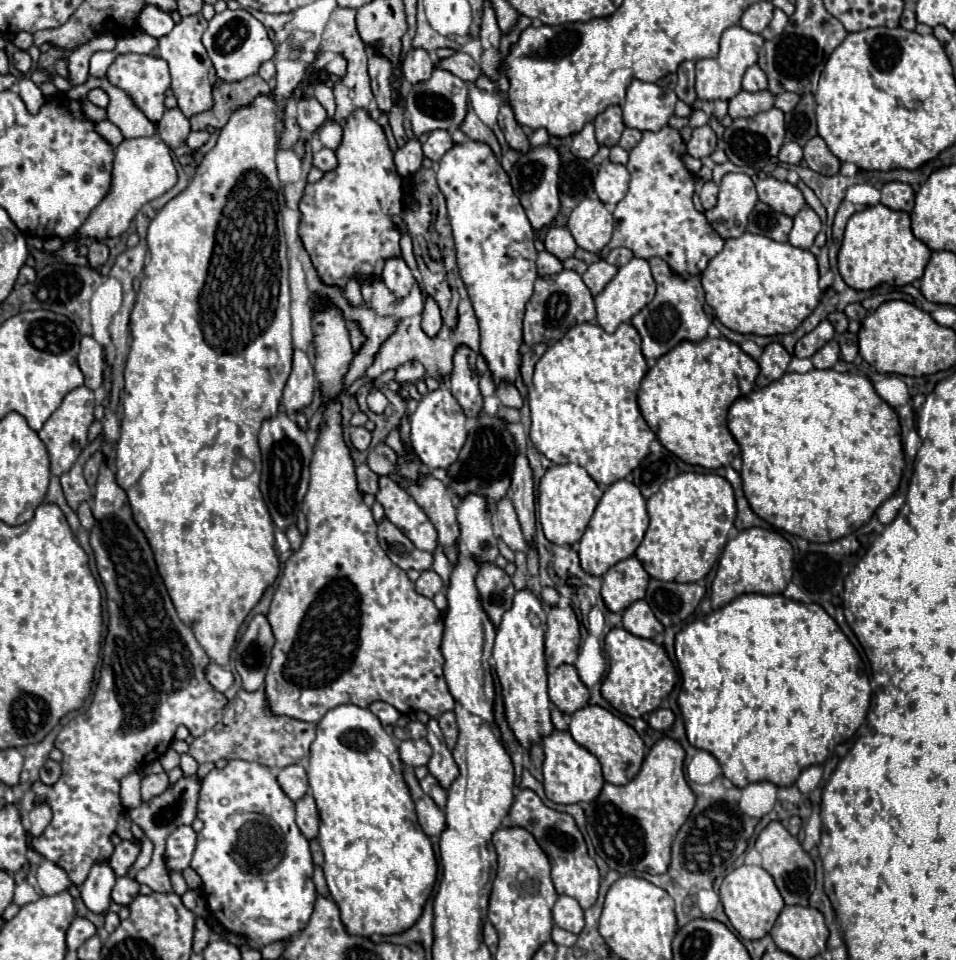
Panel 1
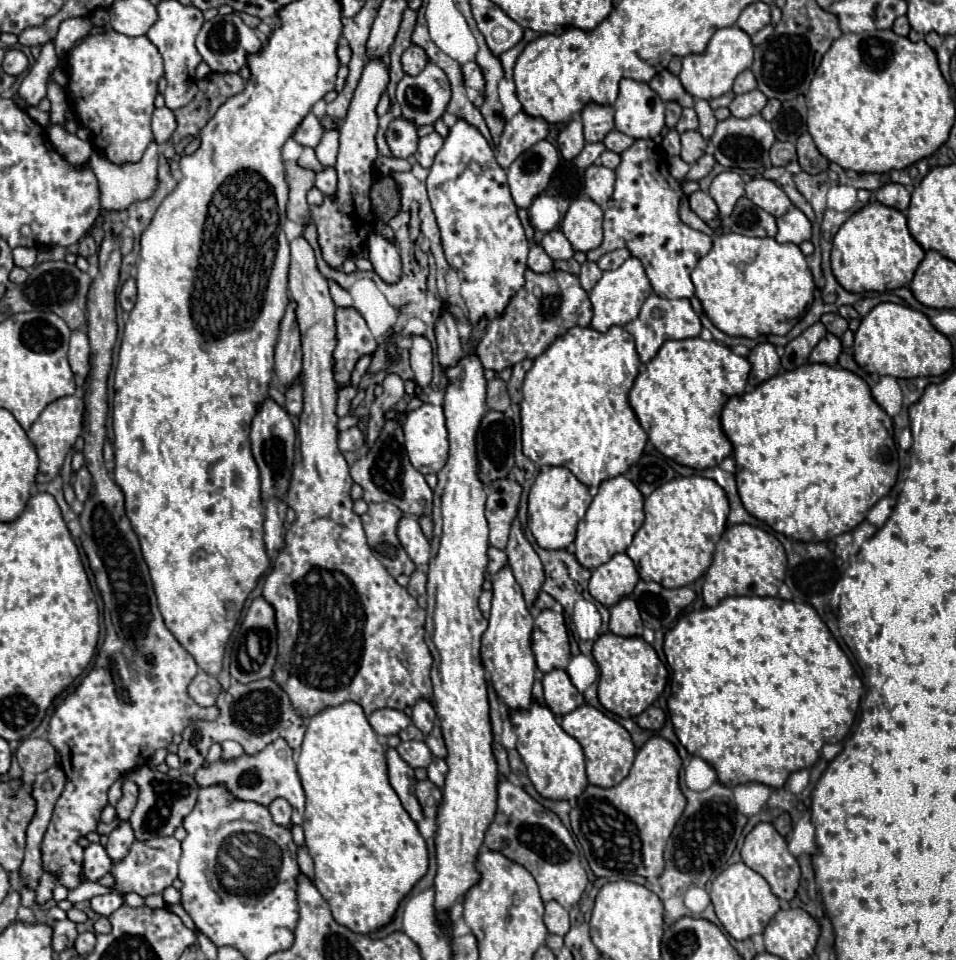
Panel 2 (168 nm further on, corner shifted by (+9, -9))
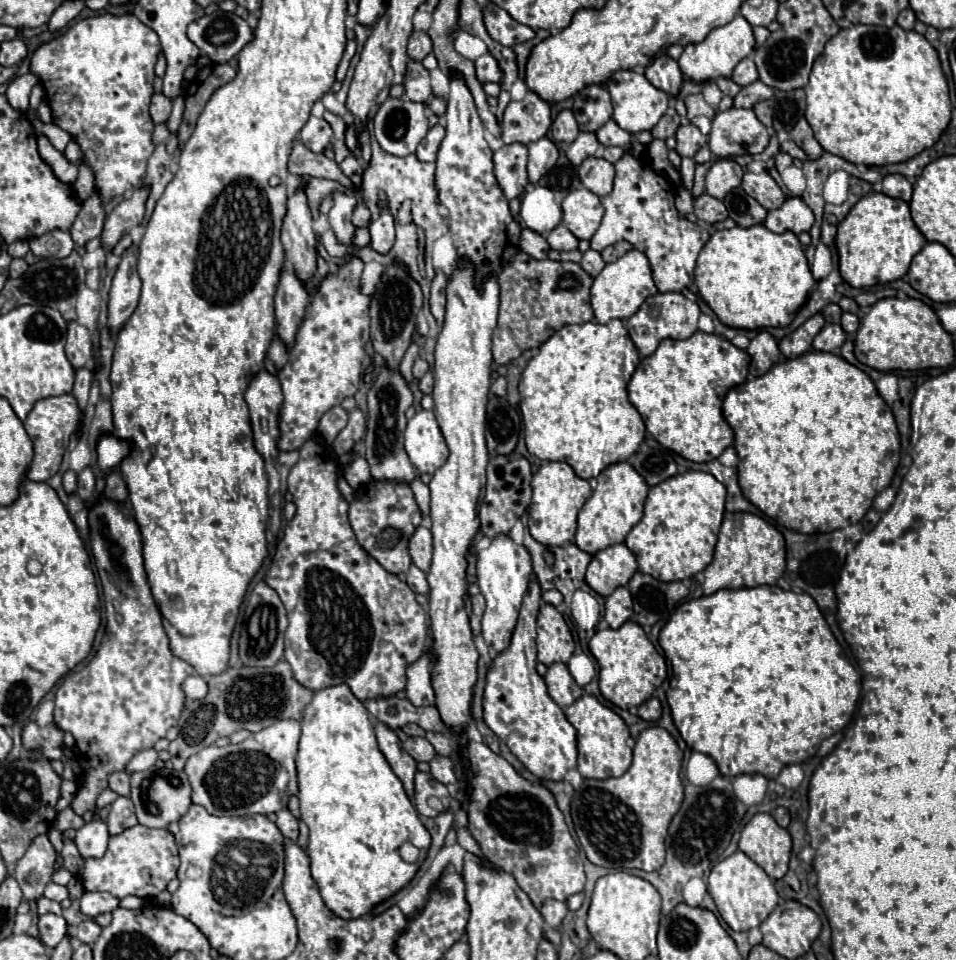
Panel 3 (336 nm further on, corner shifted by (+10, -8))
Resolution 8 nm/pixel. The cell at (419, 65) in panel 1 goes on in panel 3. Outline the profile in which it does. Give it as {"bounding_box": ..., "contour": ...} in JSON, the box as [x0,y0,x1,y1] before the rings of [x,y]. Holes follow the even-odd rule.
{"bounding_box":[408,32,432,62],"contour":[[[412,32],[408,40],[408,58],[422,62],[432,52],[432,40],[426,32]]]}

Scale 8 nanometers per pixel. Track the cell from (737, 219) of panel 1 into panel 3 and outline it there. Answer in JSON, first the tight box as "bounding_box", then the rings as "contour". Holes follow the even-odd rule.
{"bounding_box":[706,160,742,200],"contour":[[[718,160],[710,166],[708,174],[706,174],[706,192],[718,200],[724,200],[726,194],[734,188],[740,186],[742,182],[742,166],[736,164],[734,160]]]}

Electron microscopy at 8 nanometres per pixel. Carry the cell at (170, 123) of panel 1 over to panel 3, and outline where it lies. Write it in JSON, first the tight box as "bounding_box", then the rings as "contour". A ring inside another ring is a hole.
{"bounding_box":[150,94,172,124],"contour":[[[154,94],[152,96],[152,104],[150,104],[150,116],[156,124],[166,124],[170,118],[170,110],[172,110],[172,102],[162,96],[162,94]]]}

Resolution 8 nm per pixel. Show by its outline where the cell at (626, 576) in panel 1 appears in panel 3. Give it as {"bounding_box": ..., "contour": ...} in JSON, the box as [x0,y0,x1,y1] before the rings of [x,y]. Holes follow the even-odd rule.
{"bounding_box":[586,544,636,598],"contour":[[[614,544],[592,556],[586,572],[586,582],[594,592],[606,598],[618,586],[626,586],[636,570],[636,558],[626,548],[626,544]]]}

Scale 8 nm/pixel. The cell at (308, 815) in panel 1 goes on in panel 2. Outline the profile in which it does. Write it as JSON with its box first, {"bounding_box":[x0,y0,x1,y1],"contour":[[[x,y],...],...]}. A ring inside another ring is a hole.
{"bounding_box":[195,739,305,825],"contour":[[[275,739],[269,743],[263,751],[255,755],[243,753],[241,757],[235,759],[217,759],[209,763],[207,767],[201,765],[195,773],[195,781],[199,787],[213,787],[213,785],[225,785],[225,789],[239,801],[253,801],[259,805],[269,805],[271,795],[283,797],[291,803],[293,807],[293,823],[301,825],[303,823],[303,809],[305,809],[305,793],[297,775],[295,759],[293,759],[293,749],[287,745],[285,739]]]}

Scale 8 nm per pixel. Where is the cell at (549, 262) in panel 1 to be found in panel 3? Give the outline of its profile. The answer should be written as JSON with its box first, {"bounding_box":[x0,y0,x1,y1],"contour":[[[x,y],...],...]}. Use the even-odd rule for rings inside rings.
{"bounding_box":[520,228,550,260],"contour":[[[528,228],[522,230],[520,248],[522,248],[526,254],[530,254],[534,260],[544,260],[544,258],[548,256],[548,250],[550,250],[546,238],[544,238],[542,234],[534,232],[534,230],[528,230]]]}

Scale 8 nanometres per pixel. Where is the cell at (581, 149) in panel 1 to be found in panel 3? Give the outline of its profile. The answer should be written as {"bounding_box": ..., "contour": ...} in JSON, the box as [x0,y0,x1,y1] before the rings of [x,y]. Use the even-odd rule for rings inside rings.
{"bounding_box":[550,110,580,144],"contour":[[[562,110],[556,116],[556,120],[552,122],[550,132],[552,132],[552,138],[556,142],[564,142],[564,144],[572,144],[576,140],[576,136],[580,134],[578,122],[576,122],[576,118],[574,118],[574,114],[570,110]]]}

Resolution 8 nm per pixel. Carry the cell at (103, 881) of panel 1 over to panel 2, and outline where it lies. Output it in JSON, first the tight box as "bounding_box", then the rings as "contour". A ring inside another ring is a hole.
{"bounding_box":[83,843,111,881],"contour":[[[89,843],[85,847],[85,857],[83,857],[83,871],[89,881],[97,881],[111,869],[111,859],[101,843]]]}

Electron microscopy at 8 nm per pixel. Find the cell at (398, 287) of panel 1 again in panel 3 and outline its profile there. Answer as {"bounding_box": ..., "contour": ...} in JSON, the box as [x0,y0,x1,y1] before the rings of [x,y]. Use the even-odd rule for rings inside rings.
{"bounding_box":[370,202,394,254],"contour":[[[380,202],[382,216],[374,222],[370,222],[370,246],[378,254],[388,254],[394,246],[394,218],[390,216],[386,202]]]}

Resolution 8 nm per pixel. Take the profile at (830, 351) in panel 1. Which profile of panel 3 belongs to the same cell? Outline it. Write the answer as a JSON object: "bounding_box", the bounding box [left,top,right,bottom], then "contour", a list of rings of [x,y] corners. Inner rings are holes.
{"bounding_box":[814,324,846,352],"contour":[[[826,324],[814,338],[814,350],[836,352],[844,344],[844,340],[846,340],[846,334],[840,328],[840,324]]]}

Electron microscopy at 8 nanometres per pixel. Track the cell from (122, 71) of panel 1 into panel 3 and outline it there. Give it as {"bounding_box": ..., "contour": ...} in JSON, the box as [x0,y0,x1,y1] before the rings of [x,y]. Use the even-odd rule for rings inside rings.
{"bounding_box":[32,14,160,200],"contour":[[[100,14],[76,22],[64,36],[40,46],[32,56],[32,72],[40,76],[46,100],[52,108],[54,124],[70,132],[76,140],[96,174],[96,190],[104,200],[114,196],[130,198],[136,186],[146,172],[146,162],[154,152],[152,130],[154,122],[148,114],[152,84],[154,84],[154,66],[160,54],[160,40],[146,24],[142,24],[134,14]]]}

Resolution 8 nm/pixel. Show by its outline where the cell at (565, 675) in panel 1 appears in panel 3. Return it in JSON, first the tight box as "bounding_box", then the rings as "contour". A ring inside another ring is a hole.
{"bounding_box":[544,662,582,708],"contour":[[[558,662],[552,664],[544,676],[544,682],[548,686],[548,694],[550,698],[560,706],[560,708],[568,708],[574,700],[578,700],[582,696],[582,688],[574,682],[574,678],[570,676],[568,668]]]}

